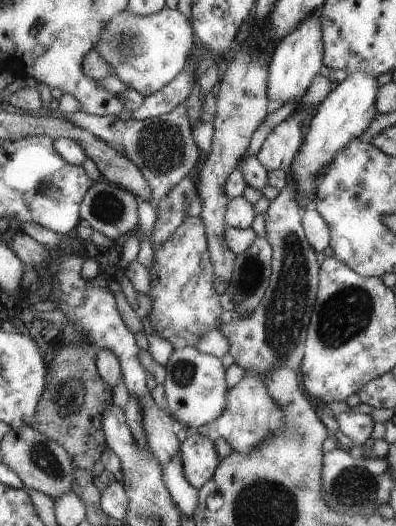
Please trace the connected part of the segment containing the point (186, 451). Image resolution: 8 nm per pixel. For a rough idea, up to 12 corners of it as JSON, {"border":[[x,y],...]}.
{"border":[[213,440],[180,444],[185,478],[199,491],[220,465]]}

